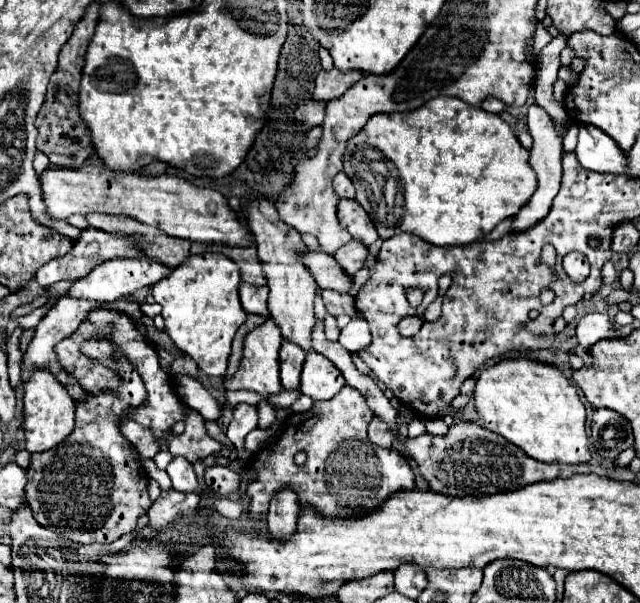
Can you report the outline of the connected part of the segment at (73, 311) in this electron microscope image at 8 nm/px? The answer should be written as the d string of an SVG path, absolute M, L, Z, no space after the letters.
M60 297L58 303L46 313L46 317L42 317L36 327L36 333L22 359L24 371L34 373L38 369L48 369L54 375L62 373L64 369L56 357L54 345L60 343L64 337L72 335L82 323L86 311L98 305L104 303L76 303L74 299Z

